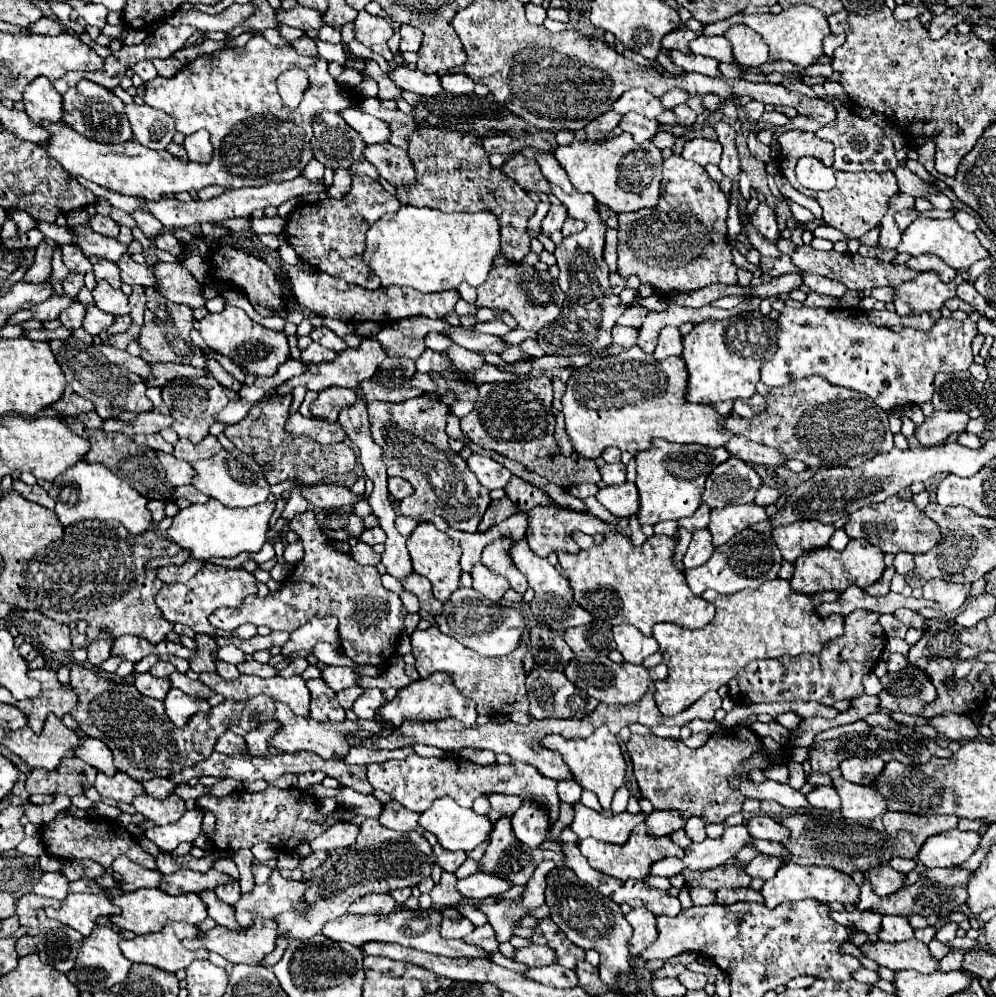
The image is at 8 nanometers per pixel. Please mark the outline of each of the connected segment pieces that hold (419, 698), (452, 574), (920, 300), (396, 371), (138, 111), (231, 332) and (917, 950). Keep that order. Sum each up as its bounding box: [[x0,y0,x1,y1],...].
[[378,674,476,726],[406,522,462,602],[894,272,964,316],[360,356,422,404],[126,104,174,150],[198,306,288,378],[860,938,940,974]]

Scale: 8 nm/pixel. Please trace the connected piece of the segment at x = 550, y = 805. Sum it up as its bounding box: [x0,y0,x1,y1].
[368,754,558,822]

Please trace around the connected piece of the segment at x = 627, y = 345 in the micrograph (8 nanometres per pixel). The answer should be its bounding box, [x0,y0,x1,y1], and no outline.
[592,326,640,356]

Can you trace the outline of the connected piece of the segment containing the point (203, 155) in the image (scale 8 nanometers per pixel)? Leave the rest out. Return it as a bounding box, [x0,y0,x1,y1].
[184,130,214,164]

